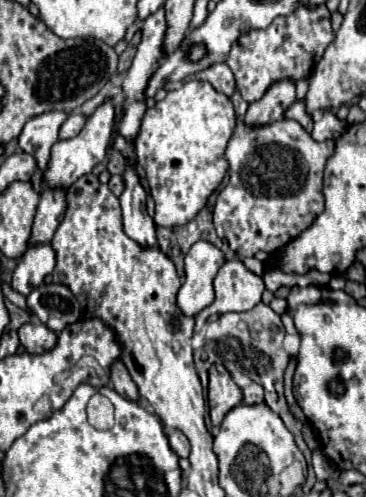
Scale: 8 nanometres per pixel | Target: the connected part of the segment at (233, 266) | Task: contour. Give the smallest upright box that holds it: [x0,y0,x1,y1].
[194,259,264,333]

